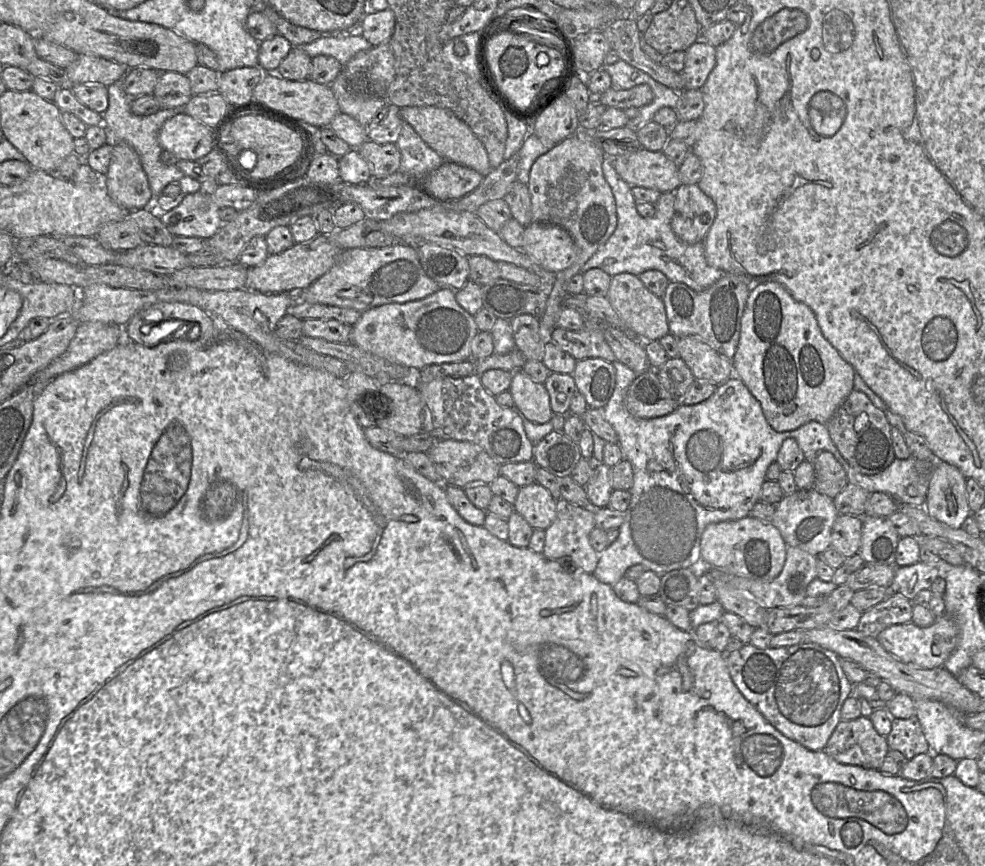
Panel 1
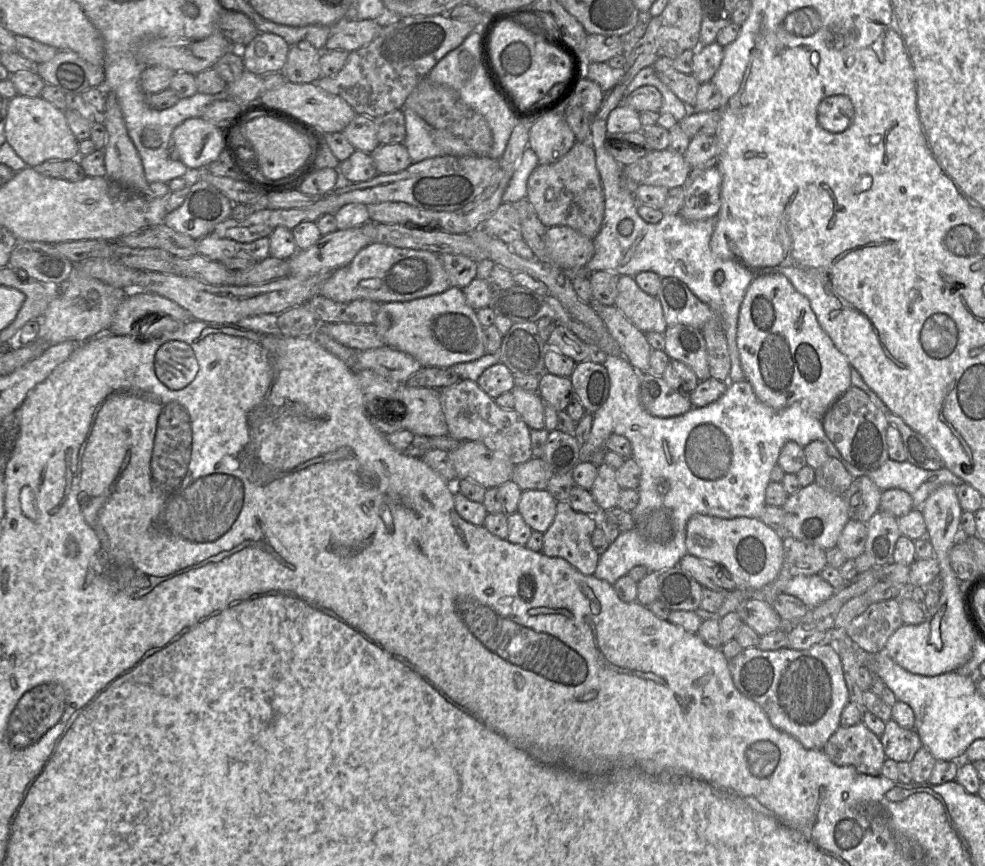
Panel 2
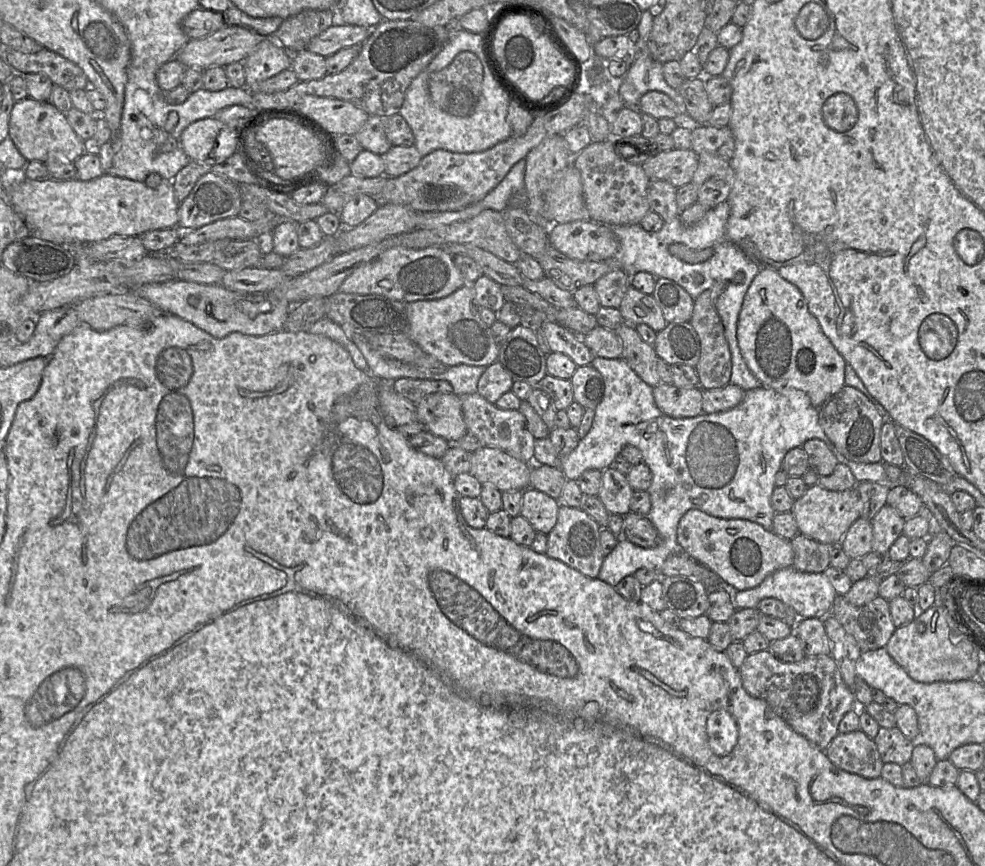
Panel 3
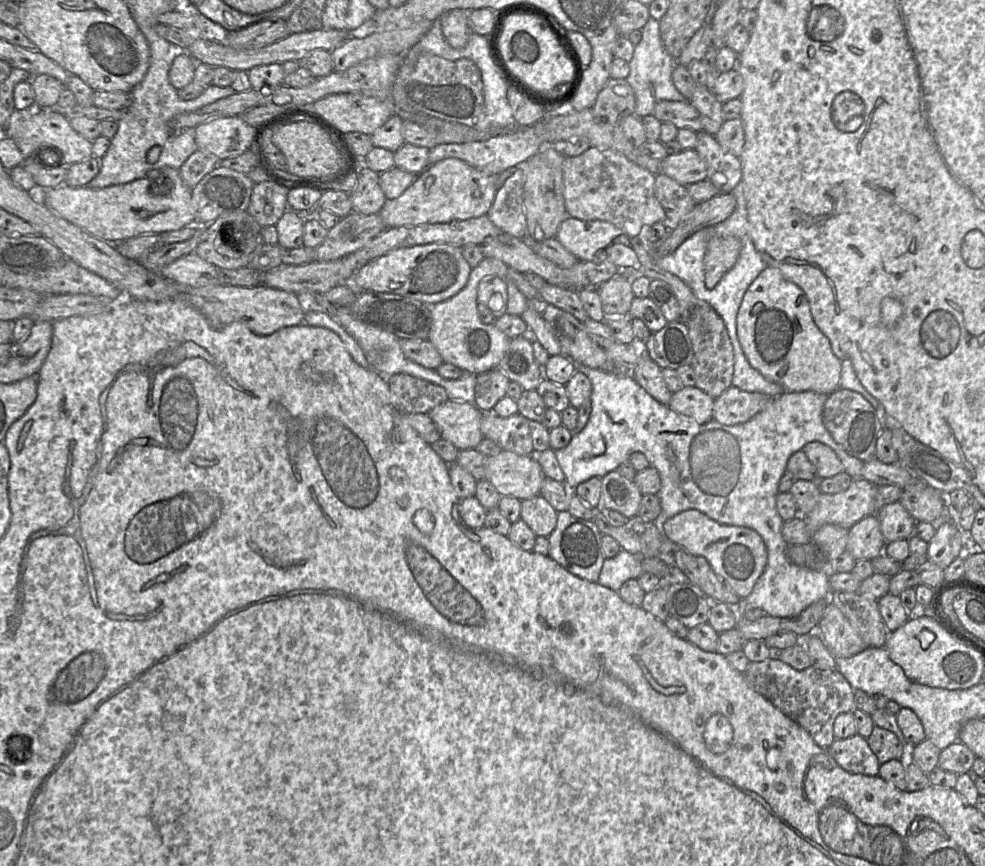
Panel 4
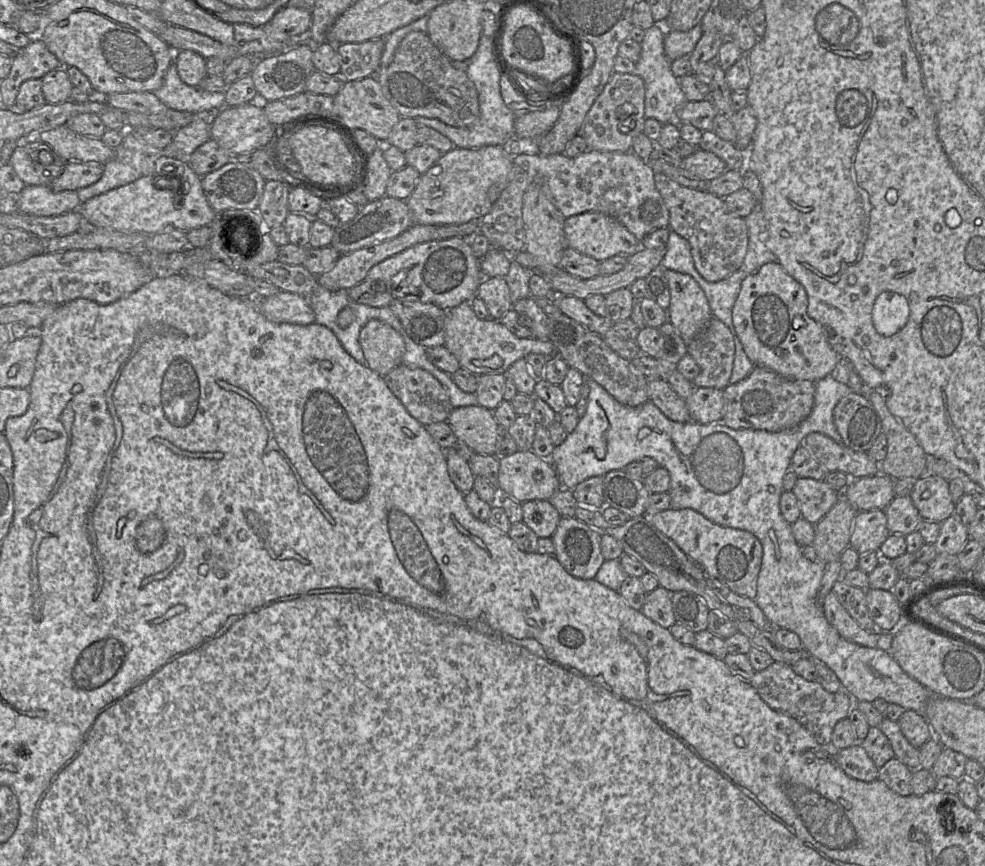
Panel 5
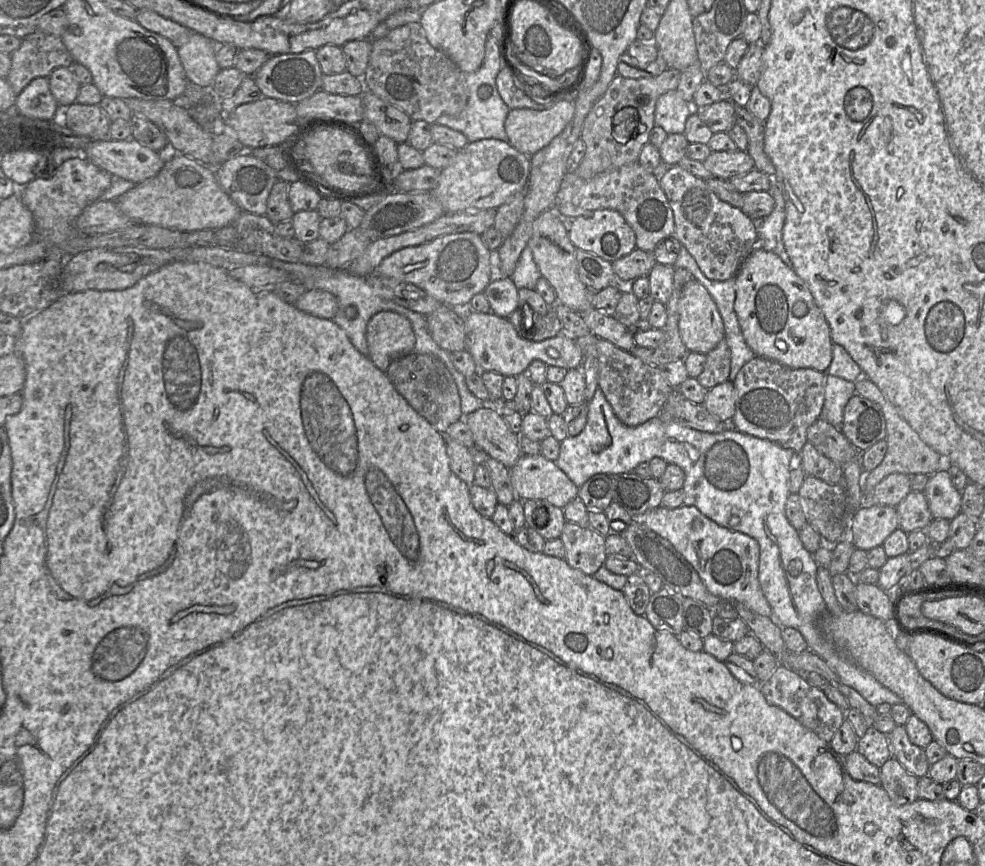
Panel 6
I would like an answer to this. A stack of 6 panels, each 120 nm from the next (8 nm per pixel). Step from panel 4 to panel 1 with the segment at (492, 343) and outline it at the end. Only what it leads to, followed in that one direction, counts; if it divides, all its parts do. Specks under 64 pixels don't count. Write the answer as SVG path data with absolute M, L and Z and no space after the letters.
M440 288L423 299L383 304L363 311L359 320L352 325L350 343L392 363L407 367L413 372L414 377L411 377L411 380L414 380L416 373L428 365L472 359L471 342L478 332L474 316L458 304L455 291L451 288Z

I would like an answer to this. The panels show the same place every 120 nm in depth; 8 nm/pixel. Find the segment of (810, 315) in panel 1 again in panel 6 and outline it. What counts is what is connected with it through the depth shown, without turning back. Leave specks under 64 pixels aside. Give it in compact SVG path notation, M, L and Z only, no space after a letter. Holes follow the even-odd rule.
M756 246L741 265L734 280L734 310L744 339L755 355L793 369L811 368L826 373L833 358L830 327L807 284L796 274L792 266L786 265L777 254ZM797 301L804 301L808 306L808 312L803 317L793 314L793 306Z

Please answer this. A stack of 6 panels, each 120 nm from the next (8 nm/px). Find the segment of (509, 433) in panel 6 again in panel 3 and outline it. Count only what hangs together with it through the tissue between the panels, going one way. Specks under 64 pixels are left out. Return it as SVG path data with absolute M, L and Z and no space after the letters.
M433 393L416 405L424 429L446 441L456 441L467 433L460 396L454 393Z

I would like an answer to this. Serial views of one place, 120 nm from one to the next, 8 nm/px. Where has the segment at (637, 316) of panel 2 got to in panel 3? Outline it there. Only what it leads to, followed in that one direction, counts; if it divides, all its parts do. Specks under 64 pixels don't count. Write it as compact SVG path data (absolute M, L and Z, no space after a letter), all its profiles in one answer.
M633 286L628 288L618 310L625 323L633 326L645 324L656 333L668 325L654 297L638 291Z

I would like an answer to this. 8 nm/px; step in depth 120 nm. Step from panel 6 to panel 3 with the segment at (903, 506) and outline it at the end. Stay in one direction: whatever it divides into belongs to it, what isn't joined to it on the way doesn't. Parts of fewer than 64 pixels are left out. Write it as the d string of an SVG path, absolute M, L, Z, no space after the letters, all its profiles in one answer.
M885 504L871 519L872 551L887 555L890 546L903 534L905 519L892 506Z

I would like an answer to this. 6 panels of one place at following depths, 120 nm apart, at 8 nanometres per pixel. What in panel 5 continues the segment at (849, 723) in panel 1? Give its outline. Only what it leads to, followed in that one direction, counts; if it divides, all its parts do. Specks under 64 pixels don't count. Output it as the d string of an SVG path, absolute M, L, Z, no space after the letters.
M859 742L838 751L836 759L849 777L865 782L878 779L879 769Z

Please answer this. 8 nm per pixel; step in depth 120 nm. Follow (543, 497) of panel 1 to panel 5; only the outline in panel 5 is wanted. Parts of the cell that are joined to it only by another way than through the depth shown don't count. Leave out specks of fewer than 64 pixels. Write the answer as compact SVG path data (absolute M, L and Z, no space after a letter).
M529 500L521 504L522 522L538 538L551 538L557 529L561 515L548 500Z

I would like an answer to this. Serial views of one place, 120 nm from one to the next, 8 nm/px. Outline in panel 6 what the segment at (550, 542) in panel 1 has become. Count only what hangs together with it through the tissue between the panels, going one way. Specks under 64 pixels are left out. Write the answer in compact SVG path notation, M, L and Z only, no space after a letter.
M566 521L560 539L565 547L565 560L587 575L598 571L608 556L605 537L590 527Z

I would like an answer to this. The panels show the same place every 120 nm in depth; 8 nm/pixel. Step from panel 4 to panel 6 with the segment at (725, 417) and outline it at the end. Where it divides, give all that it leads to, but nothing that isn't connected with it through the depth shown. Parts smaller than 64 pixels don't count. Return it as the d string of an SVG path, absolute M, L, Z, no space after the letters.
M755 356L744 364L733 381L735 414L730 426L742 433L766 439L800 454L808 428L821 417L825 398L825 372L793 369Z

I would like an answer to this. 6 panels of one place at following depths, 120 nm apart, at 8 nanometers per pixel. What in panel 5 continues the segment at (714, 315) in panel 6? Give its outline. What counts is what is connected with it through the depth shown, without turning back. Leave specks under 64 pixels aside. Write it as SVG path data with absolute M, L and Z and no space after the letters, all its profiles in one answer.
M665 270L665 277L670 289L668 322L678 330L688 345L713 317L707 297L688 274Z

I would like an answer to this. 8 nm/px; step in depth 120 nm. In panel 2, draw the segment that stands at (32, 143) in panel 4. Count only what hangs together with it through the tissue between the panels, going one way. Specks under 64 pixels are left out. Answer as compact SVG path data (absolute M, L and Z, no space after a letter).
M17 94L8 100L5 136L16 154L29 167L52 159L70 161L79 157L79 141L69 128L64 111L42 96L28 97Z

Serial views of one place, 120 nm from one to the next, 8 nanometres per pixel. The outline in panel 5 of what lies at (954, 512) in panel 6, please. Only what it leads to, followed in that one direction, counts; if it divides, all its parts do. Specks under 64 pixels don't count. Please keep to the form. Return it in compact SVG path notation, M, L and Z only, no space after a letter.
M931 473L916 480L910 497L923 521L942 523L955 512L949 482Z

